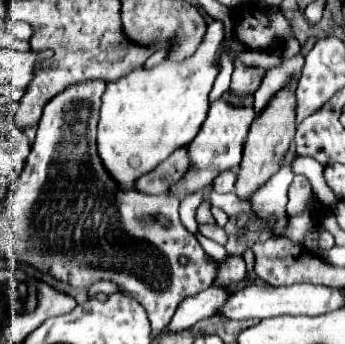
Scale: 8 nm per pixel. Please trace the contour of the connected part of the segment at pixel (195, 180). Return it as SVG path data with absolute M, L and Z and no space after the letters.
M218 100L210 106L206 122L202 124L202 130L198 132L198 136L188 144L188 154L190 154L190 170L184 174L182 182L174 184L168 192L184 198L188 194L194 194L198 190L202 190L204 186L210 186L210 182L222 172L222 170L230 170L234 166L240 164L242 158L242 146L246 140L246 134L250 130L250 124L254 122L256 114L252 108L232 108L230 104L226 104L224 100Z

